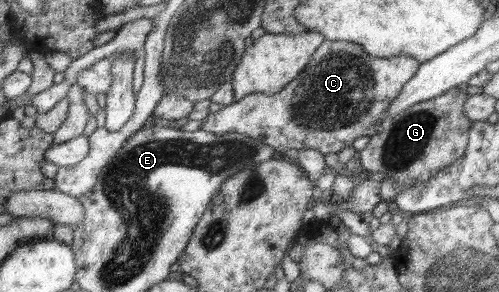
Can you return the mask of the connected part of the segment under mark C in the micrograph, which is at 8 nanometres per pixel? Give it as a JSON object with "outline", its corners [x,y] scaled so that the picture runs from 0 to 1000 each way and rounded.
{"outline":[[[653,140],[627,188],[625,209],[589,267],[569,308],[555,322],[501,322],[471,342],[465,356],[421,387],[403,425],[415,455],[477,455],[523,483],[557,524],[577,514],[627,510],[645,531],[681,524],[685,507],[705,503],[705,486],[721,466],[745,466],[758,455],[758,418],[790,342],[806,322],[810,298],[844,236],[844,216],[826,192],[790,199],[749,199],[715,147],[691,140]]]}

